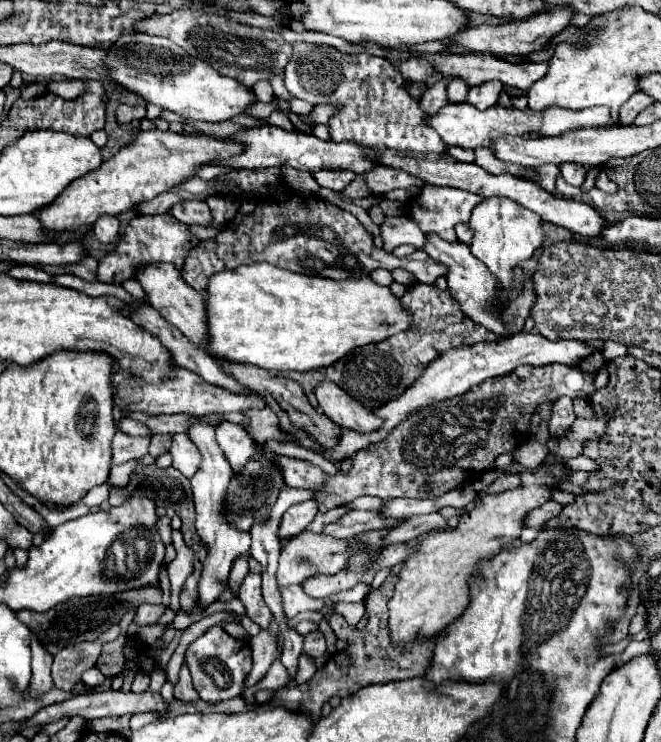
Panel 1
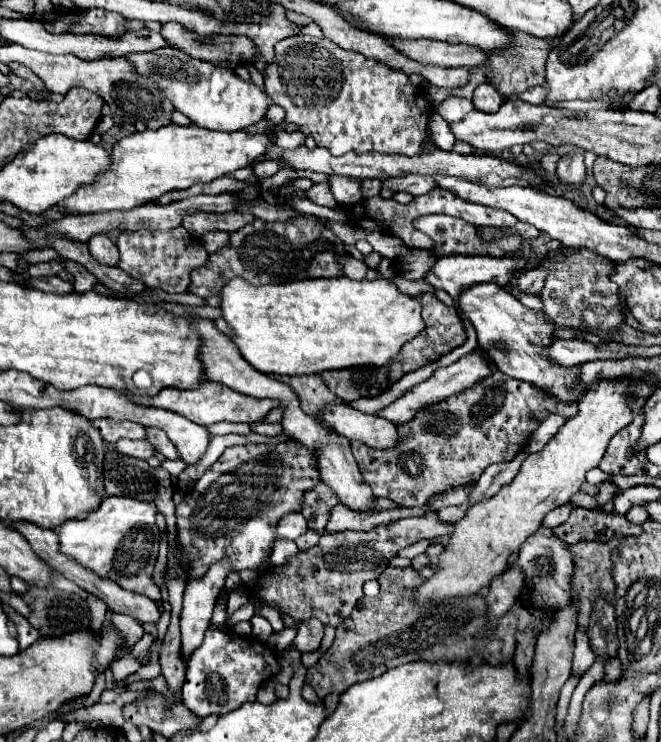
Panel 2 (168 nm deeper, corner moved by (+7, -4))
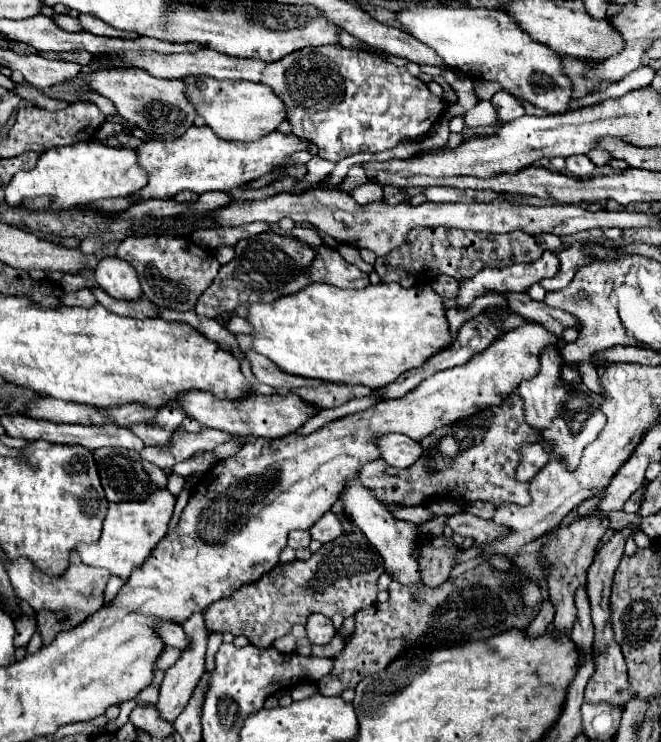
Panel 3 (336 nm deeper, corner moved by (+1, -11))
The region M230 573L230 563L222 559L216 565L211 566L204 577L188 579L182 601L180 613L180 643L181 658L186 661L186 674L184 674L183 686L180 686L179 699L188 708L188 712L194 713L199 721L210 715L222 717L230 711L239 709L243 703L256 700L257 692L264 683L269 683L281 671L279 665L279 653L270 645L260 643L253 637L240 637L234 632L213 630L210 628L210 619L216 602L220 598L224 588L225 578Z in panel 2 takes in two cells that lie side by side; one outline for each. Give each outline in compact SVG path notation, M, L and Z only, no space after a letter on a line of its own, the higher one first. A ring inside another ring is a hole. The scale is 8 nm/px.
M222 559L216 565L211 566L204 577L199 579L188 579L182 601L182 611L180 613L180 643L181 658L187 662L195 649L203 644L205 632L210 629L210 619L214 611L216 602L220 598L224 588L225 578L230 573L230 563L227 559Z
M208 629L203 644L195 649L186 662L179 699L199 721L210 715L222 717L239 709L243 703L256 700L257 692L281 671L279 653L270 645L253 637L240 637L234 632Z

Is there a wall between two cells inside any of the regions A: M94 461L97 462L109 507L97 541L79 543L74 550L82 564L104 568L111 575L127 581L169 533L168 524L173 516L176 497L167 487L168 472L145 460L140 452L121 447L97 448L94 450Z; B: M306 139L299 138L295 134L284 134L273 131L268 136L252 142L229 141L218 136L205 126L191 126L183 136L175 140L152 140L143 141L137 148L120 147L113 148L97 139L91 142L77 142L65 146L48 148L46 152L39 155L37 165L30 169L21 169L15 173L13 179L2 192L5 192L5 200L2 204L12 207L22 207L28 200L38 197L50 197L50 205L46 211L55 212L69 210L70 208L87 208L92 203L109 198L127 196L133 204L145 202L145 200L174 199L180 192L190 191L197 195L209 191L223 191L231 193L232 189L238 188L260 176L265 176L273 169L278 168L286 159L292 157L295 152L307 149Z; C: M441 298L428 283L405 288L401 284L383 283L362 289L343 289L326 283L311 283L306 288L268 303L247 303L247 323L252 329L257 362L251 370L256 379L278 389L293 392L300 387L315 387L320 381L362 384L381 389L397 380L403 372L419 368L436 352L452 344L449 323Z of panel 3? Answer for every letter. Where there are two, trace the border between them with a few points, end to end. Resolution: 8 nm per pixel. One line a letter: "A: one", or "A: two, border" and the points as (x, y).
A: two, border (167, 488), (156, 490), (141, 501), (109, 503)
B: two, border (134, 148), (136, 161), (143, 168), (147, 180), (142, 187), (127, 196)
C: two, border (259, 354), (261, 353), (266, 356), (286, 373), (316, 378), (319, 381)

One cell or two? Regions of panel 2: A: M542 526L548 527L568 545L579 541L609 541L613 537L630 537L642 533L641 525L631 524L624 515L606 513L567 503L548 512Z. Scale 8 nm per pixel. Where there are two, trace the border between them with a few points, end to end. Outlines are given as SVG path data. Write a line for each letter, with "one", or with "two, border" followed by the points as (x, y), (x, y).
A: two, border (576, 507), (570, 512), (567, 520), (552, 530)

